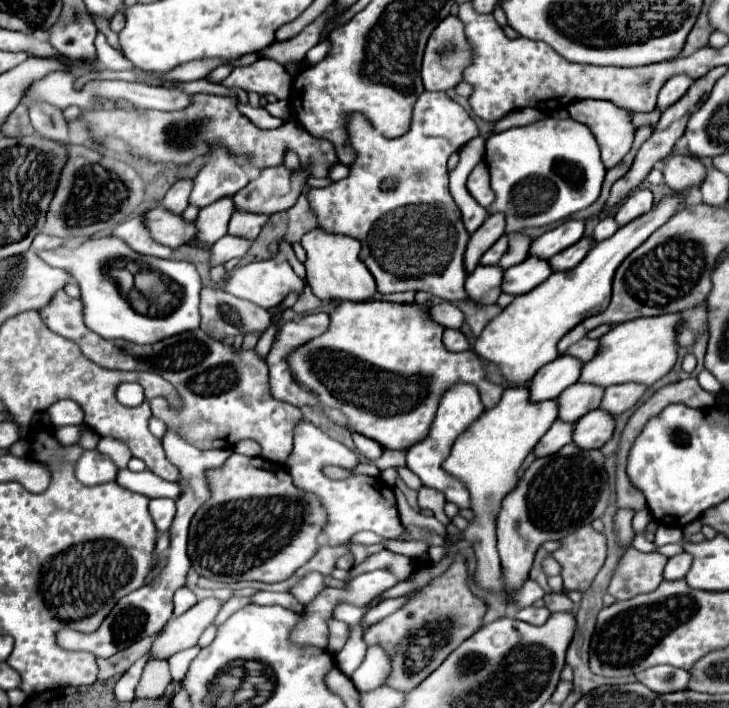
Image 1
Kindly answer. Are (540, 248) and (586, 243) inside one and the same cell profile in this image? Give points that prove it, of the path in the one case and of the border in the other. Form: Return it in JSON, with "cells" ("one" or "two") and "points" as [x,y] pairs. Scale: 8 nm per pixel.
{"cells":"two","points":[[549,261],[555,254],[559,254],[559,252],[574,246],[584,237]]}

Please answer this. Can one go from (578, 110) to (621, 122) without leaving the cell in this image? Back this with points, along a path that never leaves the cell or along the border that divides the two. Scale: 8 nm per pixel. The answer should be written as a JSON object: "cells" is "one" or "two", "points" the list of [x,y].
{"cells":"one","points":[[599,118]]}

